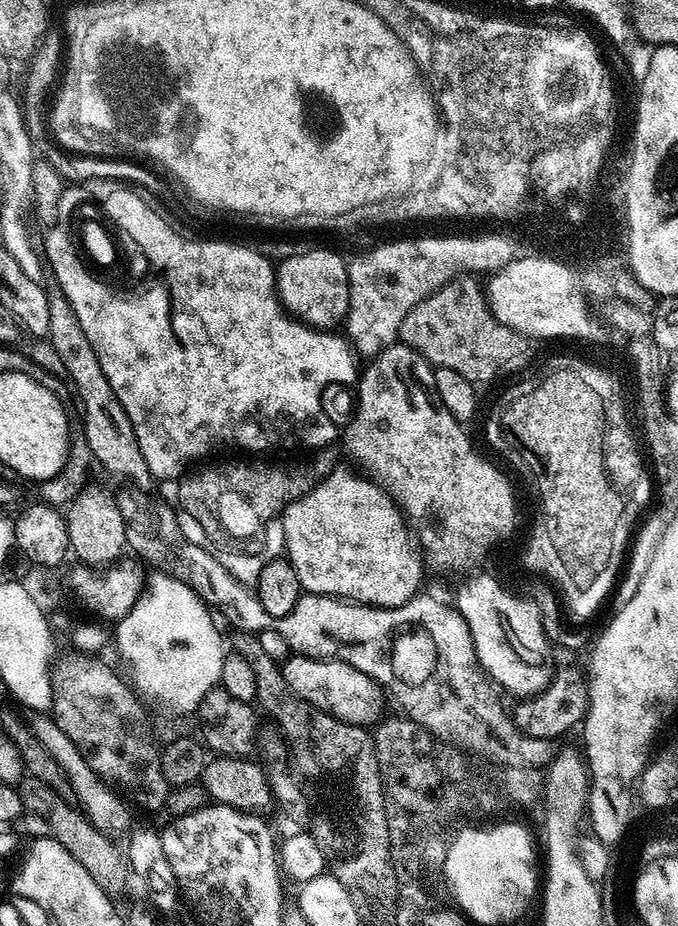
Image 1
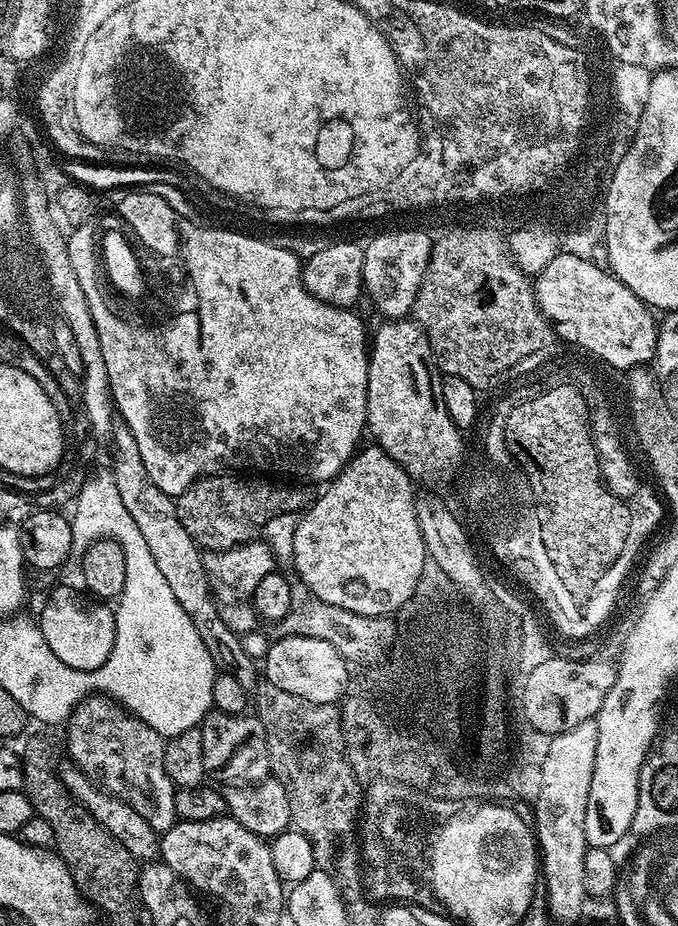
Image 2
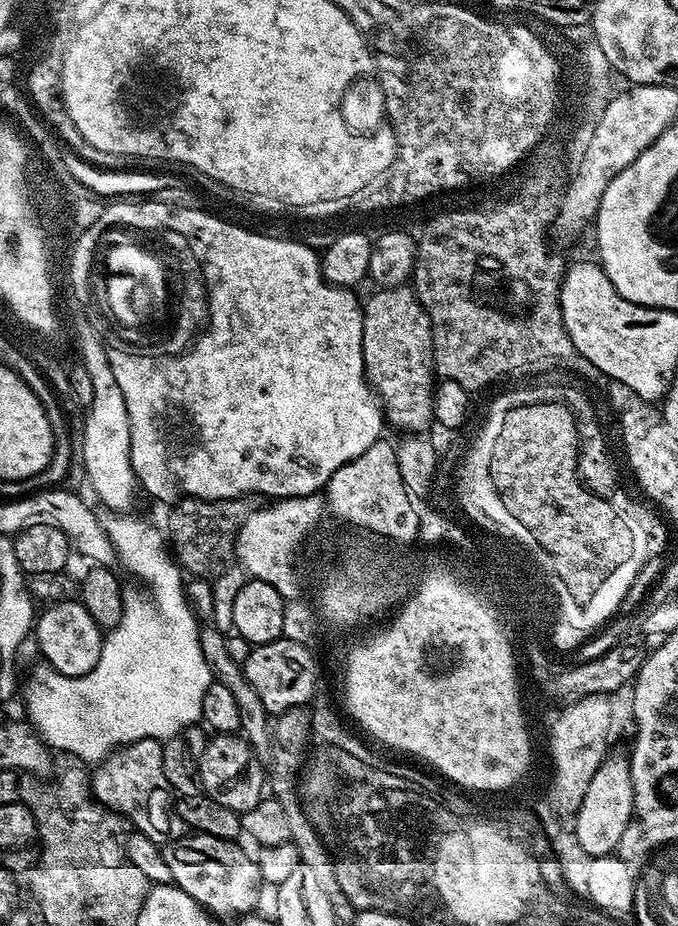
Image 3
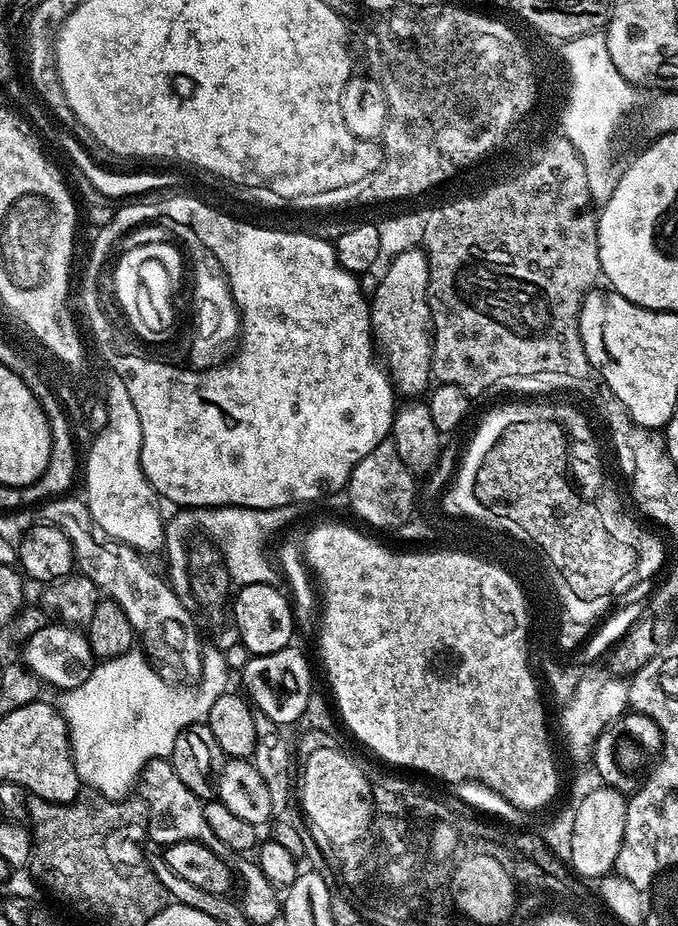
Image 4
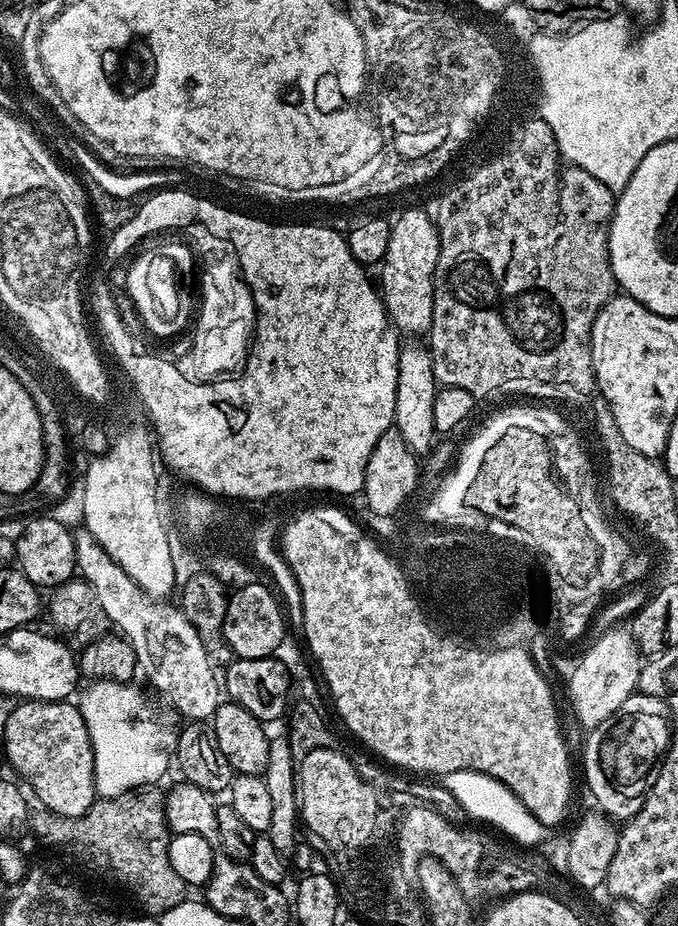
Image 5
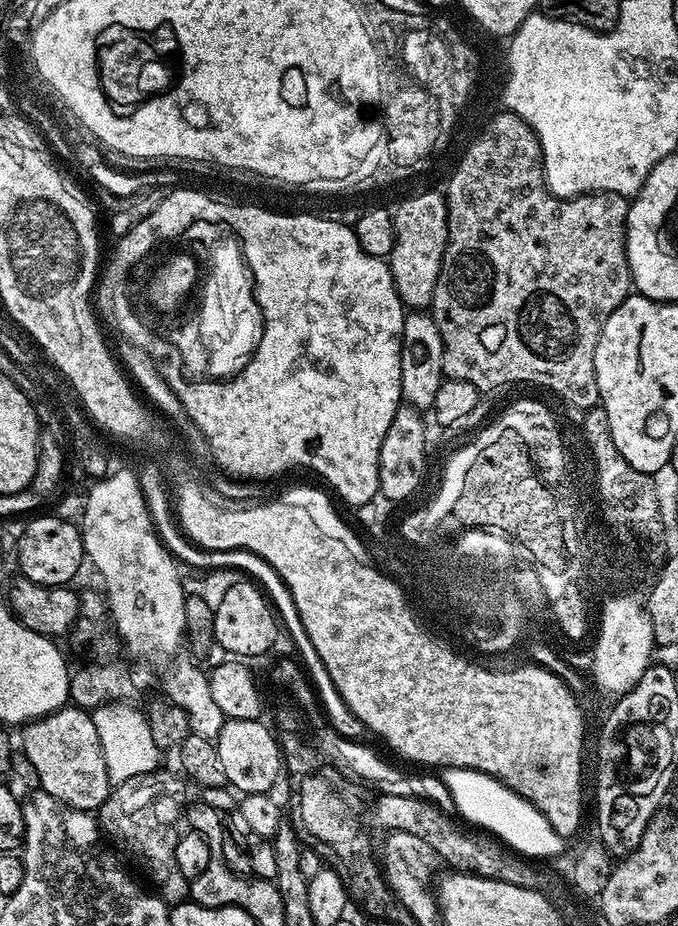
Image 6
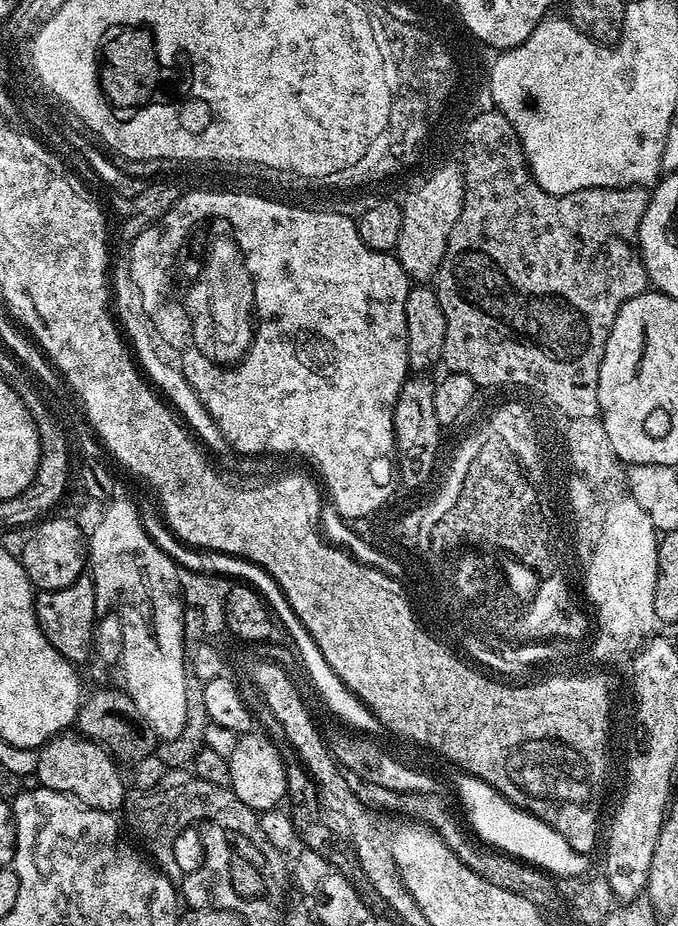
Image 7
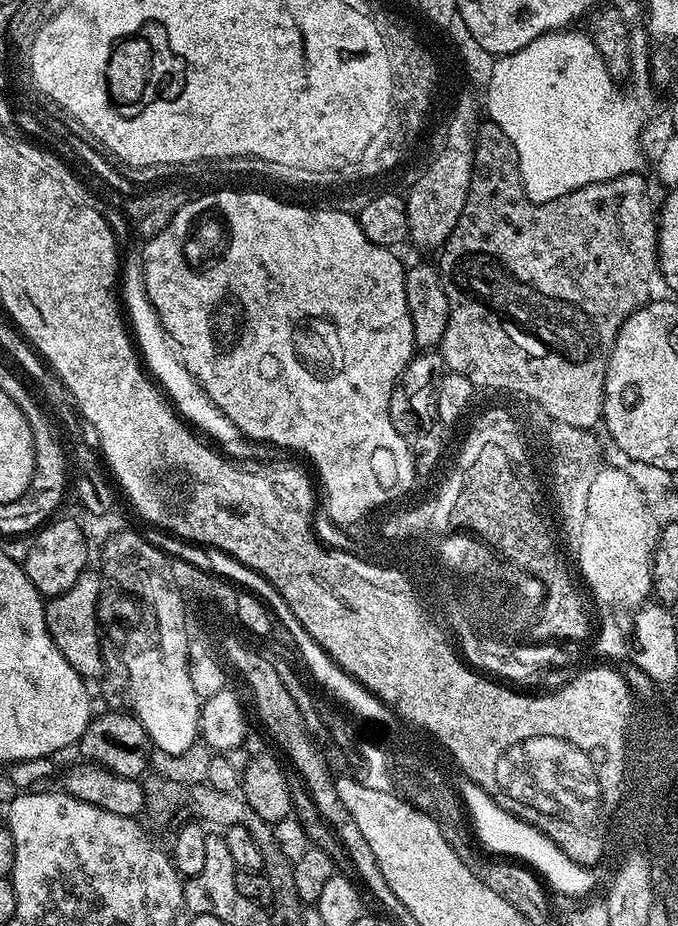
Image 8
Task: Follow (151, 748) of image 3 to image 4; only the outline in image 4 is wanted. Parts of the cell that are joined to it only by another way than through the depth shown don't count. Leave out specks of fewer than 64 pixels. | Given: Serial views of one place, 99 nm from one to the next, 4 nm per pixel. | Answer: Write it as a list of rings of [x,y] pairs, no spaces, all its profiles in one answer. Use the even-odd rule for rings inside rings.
[[[171,759],[151,760],[140,771],[138,796],[148,808],[149,841],[153,840],[154,843],[160,844],[159,846],[167,846],[197,840],[199,844],[215,852],[225,851],[223,842],[210,831],[210,826],[206,826],[202,801],[194,794],[194,790],[190,790],[190,786],[182,783],[182,778],[178,778],[178,774],[174,774]]]

